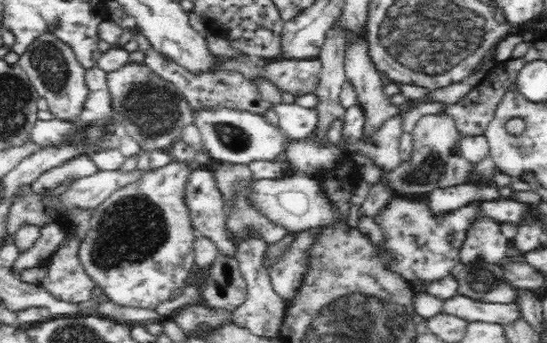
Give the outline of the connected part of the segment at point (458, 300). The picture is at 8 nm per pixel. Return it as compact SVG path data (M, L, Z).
M457 292L446 298L442 304L442 313L459 316L468 322L496 321L502 324L521 316L516 303L500 304L494 302L476 301Z

